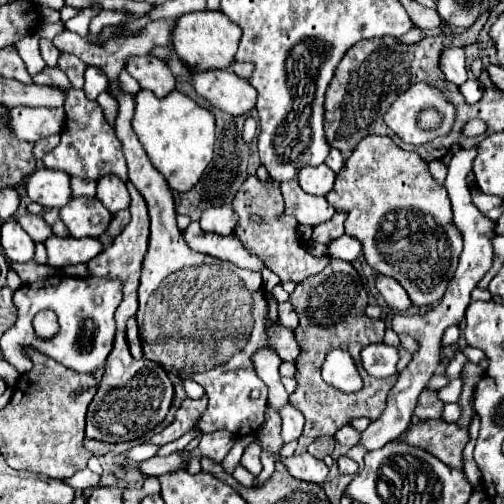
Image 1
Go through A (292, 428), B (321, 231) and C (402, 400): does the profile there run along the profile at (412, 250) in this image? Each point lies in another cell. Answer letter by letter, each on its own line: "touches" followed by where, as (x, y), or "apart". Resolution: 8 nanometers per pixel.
A: apart
B: touches (345, 218)
C: touches (462, 244)

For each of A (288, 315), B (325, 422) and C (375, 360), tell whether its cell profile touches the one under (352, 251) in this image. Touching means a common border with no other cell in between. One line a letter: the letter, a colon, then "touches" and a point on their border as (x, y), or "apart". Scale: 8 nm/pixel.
A: apart
B: touches (341, 259)
C: apart

